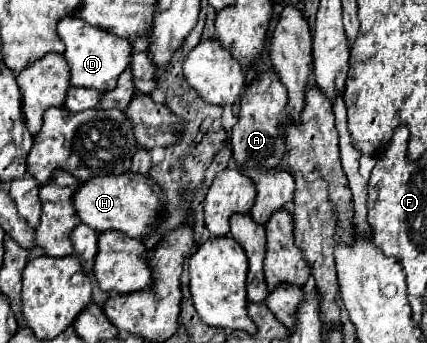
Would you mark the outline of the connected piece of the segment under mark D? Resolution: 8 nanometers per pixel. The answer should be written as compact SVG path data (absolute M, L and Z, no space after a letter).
M67 16L59 20L57 34L63 38L65 44L65 60L69 64L71 74L71 86L83 86L83 88L95 88L99 92L113 90L117 84L119 74L129 66L129 40L119 38L115 34L109 34L101 28L89 26L77 16Z

